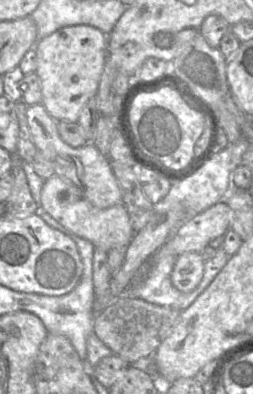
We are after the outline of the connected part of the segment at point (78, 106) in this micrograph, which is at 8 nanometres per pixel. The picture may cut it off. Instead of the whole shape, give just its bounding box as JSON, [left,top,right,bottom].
[35,25,107,122]

